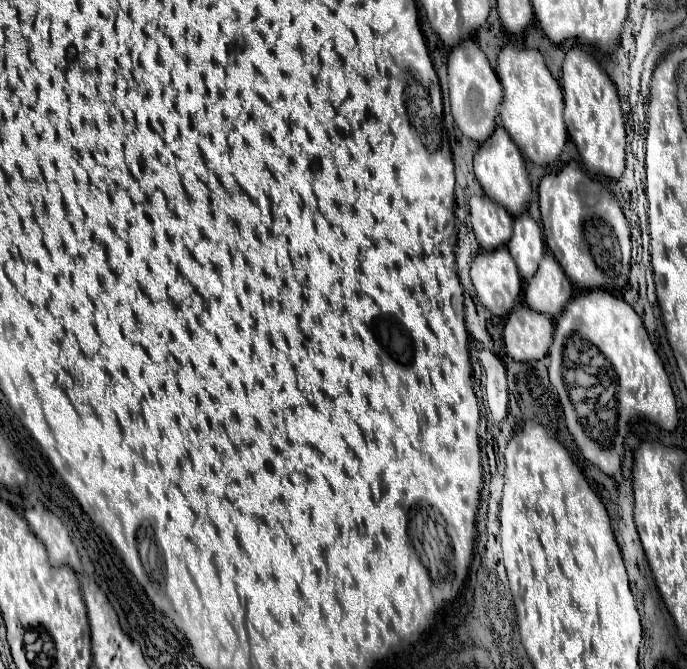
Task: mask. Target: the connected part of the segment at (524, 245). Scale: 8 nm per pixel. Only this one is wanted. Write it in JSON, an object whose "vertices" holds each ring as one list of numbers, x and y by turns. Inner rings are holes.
{"vertices":[[528,213,514,217,514,235,508,241,508,251,518,265,520,277,524,281,534,277,538,263,544,257,544,239,540,227]]}

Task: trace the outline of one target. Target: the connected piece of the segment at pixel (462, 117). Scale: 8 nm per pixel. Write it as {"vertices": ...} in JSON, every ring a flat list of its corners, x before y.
{"vertices":[[466,39,456,45,448,55,448,85,450,85,450,107,456,127,468,139,476,143,484,143,492,129,496,129,498,107,502,101,502,85,492,71,484,51,478,47,474,39]]}

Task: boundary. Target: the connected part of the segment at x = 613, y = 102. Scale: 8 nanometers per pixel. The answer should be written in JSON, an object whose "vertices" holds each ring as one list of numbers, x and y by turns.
{"vertices":[[574,47,566,53,562,65,562,93,564,93,564,121,568,135,574,141,584,167,594,175,620,179,626,159,626,131,616,87,602,71,598,61,586,51]]}

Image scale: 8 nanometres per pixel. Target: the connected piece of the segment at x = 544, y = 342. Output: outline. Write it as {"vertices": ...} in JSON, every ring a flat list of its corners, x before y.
{"vertices":[[516,305,506,317,504,345,514,361,526,363,542,359,552,345,552,335,552,319,530,307]]}

